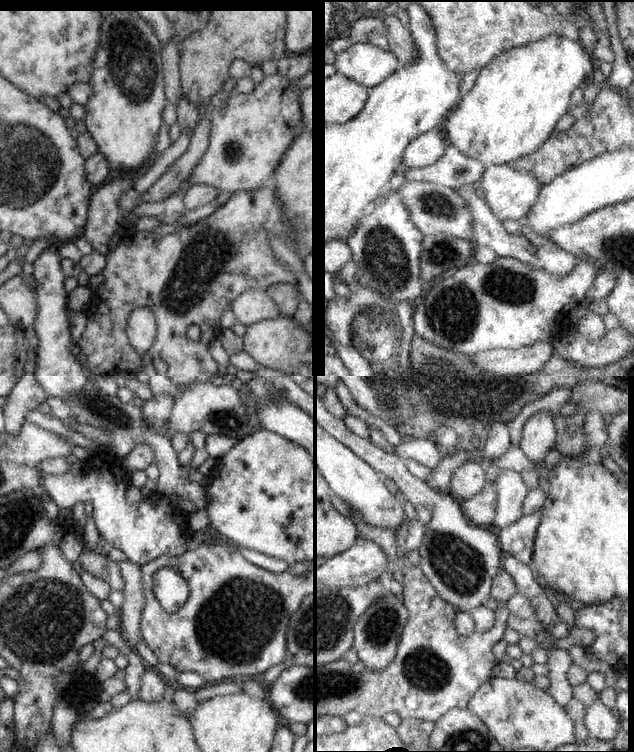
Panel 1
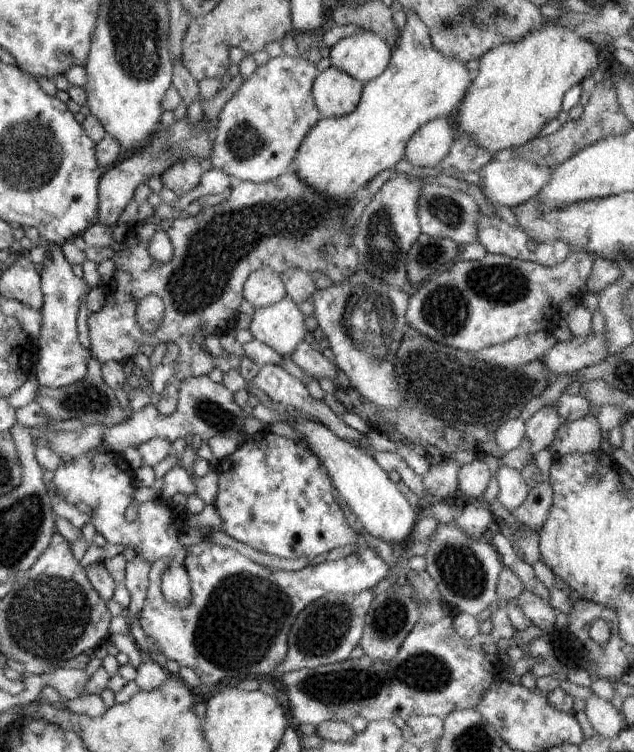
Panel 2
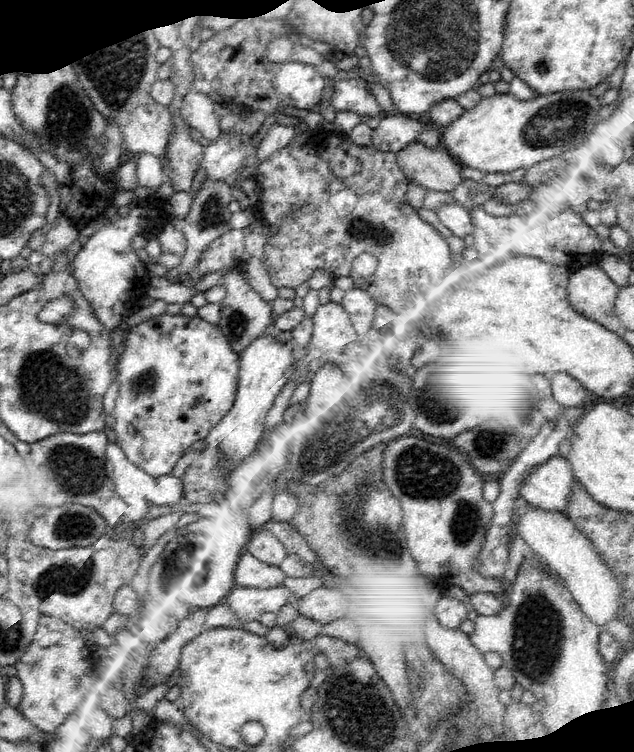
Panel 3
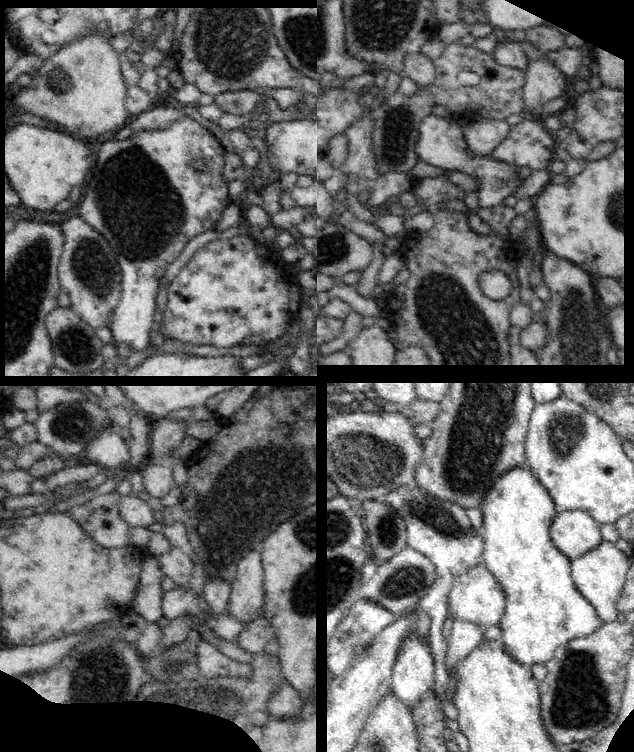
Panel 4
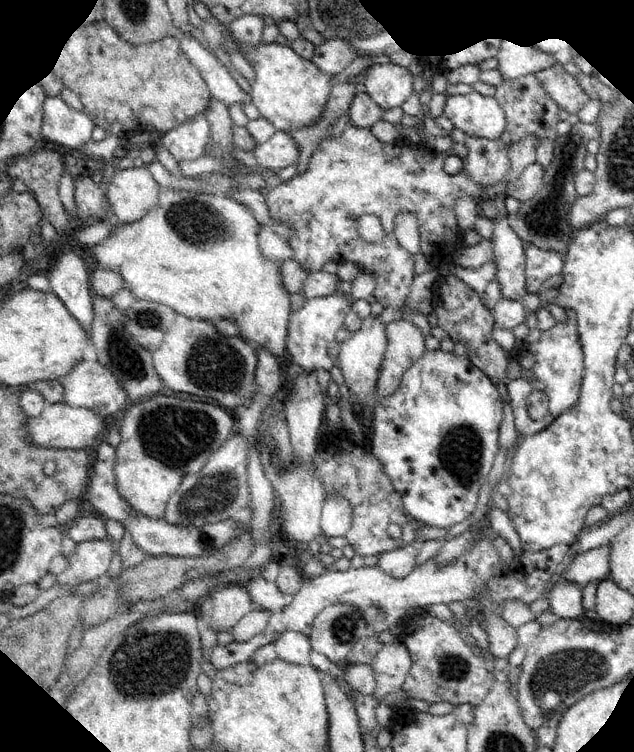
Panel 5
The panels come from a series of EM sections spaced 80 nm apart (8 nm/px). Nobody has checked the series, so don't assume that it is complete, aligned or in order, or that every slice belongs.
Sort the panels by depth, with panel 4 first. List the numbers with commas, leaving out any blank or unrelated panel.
4, 2, 1, 3, 5

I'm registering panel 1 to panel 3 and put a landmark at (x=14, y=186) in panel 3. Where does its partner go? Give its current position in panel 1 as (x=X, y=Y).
(x=38, y=598)

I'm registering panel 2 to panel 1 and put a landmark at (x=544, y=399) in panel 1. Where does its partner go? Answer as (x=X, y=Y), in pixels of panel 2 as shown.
(x=550, y=401)

